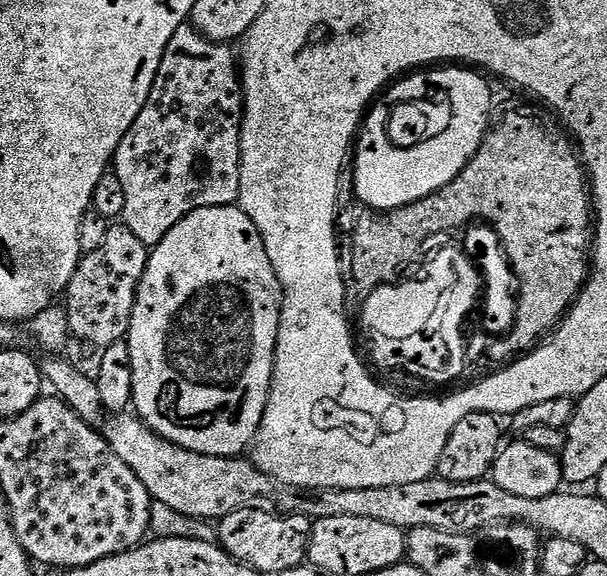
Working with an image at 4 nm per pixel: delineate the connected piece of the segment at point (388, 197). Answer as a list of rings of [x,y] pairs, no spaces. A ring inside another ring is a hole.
[[[460,65],[428,69],[393,82],[375,100],[356,140],[356,166],[352,168],[354,195],[363,206],[376,211],[393,211],[422,197],[430,197],[430,193],[450,185],[450,181],[462,173],[465,165],[478,153],[494,115],[492,91],[483,77],[483,74]]]

